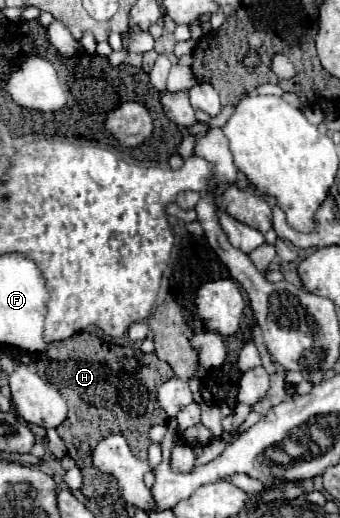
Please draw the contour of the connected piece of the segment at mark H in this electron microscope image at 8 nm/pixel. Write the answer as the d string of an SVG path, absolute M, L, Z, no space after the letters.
M76 333L64 341L50 343L48 351L36 361L36 369L38 375L52 383L68 401L68 419L64 423L64 431L58 427L58 433L68 441L68 455L76 461L84 475L82 493L90 501L98 501L100 495L106 493L114 493L114 497L118 497L116 481L94 467L92 451L110 433L120 433L126 437L130 451L136 457L146 459L150 445L148 429L156 423L168 421L168 415L162 407L158 407L156 391L166 379L174 377L172 367L162 363L154 353L146 355L134 347L106 343L92 333Z

